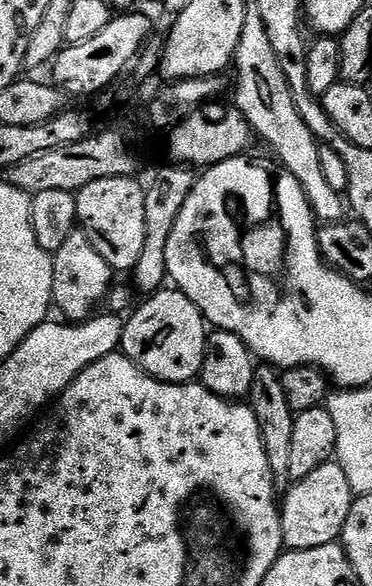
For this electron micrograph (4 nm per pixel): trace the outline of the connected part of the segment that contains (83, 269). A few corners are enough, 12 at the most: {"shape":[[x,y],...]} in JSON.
{"shape":[[79,230],[52,253],[52,303],[83,322],[114,287],[114,270]]}

